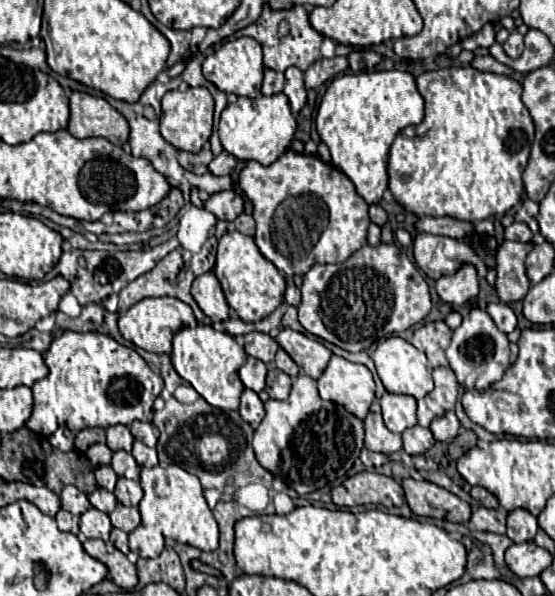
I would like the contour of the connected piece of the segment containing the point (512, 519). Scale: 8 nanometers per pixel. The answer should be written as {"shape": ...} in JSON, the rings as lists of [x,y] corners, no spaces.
{"shape":[[[517,508],[513,512],[507,514],[507,536],[515,542],[531,542],[537,534],[539,526],[537,526],[537,518],[533,514],[529,514],[529,510]]]}

